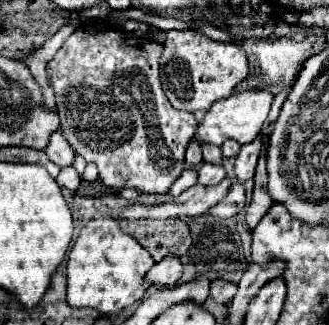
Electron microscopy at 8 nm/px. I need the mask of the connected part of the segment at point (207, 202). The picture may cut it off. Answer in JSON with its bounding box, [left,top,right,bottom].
[121,178,231,220]

